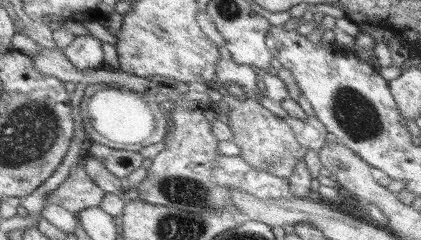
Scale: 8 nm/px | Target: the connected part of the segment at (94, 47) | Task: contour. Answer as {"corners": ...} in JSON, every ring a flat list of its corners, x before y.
{"corners":[[91,34,74,36,74,40,62,51,77,69,92,70,104,66,101,43]]}

